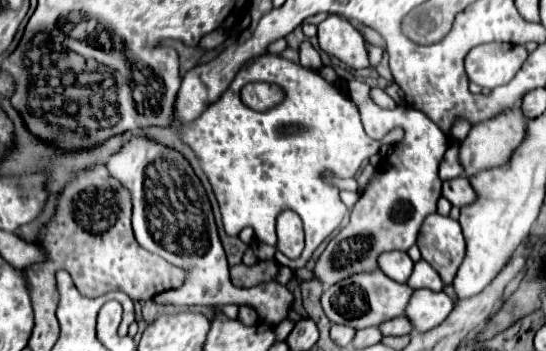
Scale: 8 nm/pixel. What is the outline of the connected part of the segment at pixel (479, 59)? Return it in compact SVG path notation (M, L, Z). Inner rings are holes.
M485 43L471 49L465 57L469 81L483 89L495 89L509 83L527 59L527 49L513 43Z

